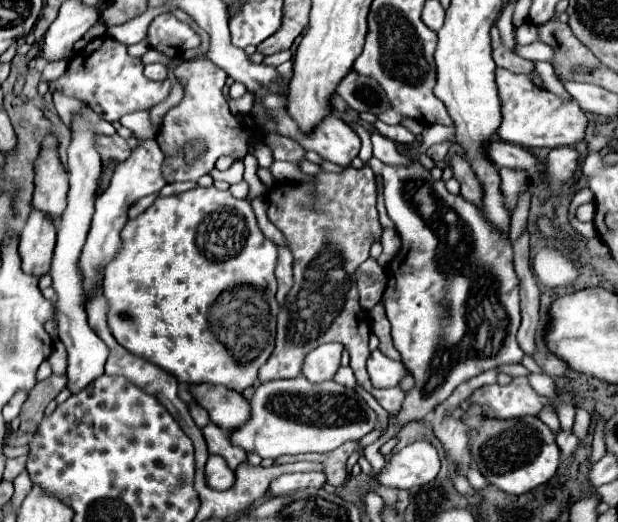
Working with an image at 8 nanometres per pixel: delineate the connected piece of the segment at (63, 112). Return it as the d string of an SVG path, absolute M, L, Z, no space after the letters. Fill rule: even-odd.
M58 93L58 97L54 97L54 105L56 105L56 111L58 111L62 123L69 129L69 123L72 123L74 117L84 109L84 105L78 99L70 99L70 97L62 95L62 93Z

